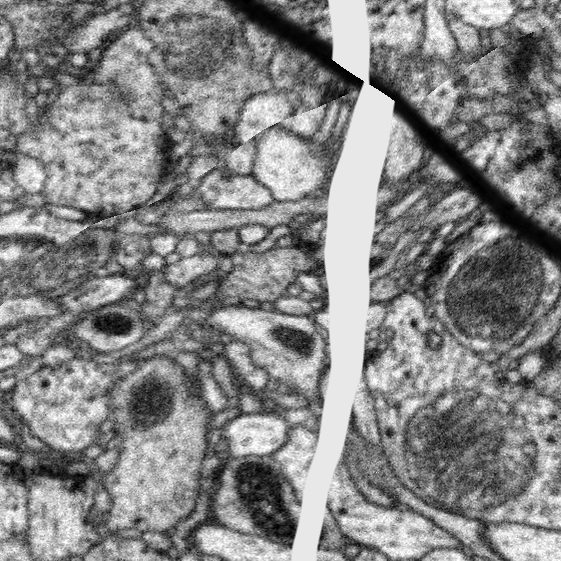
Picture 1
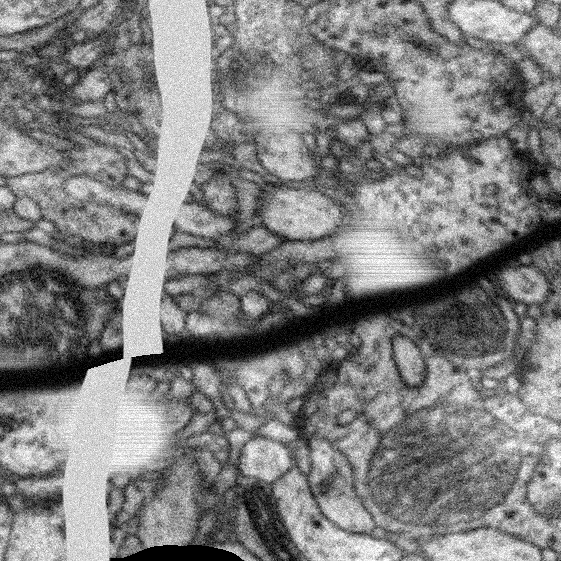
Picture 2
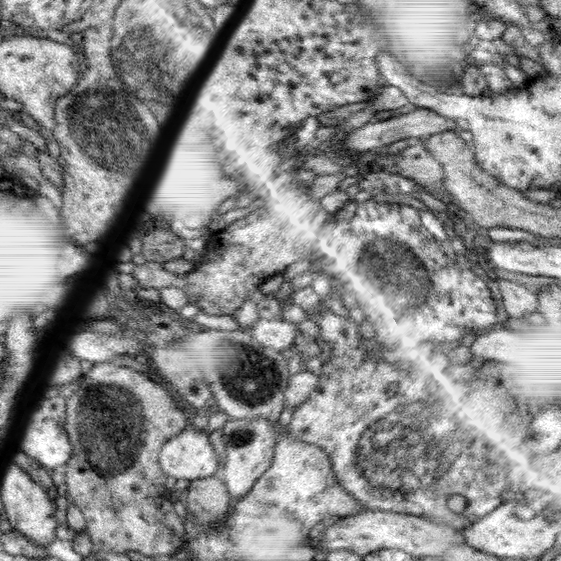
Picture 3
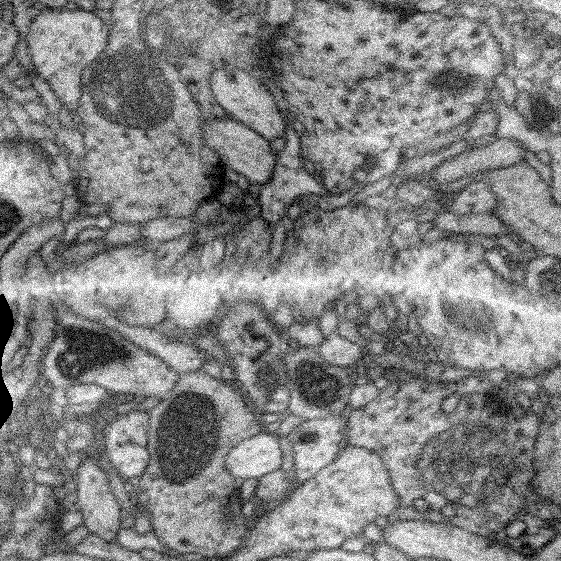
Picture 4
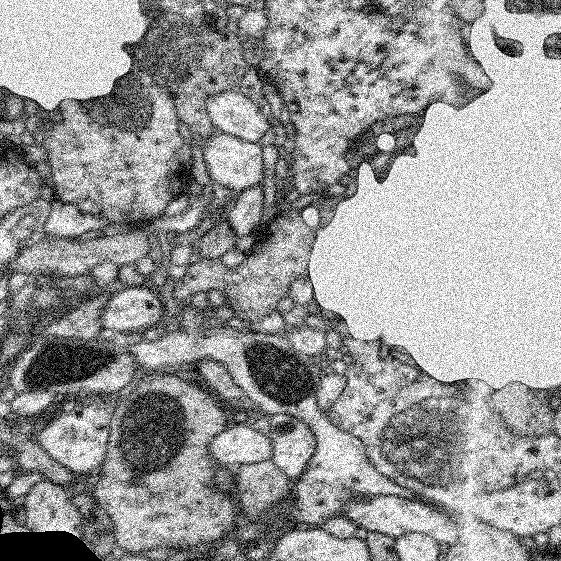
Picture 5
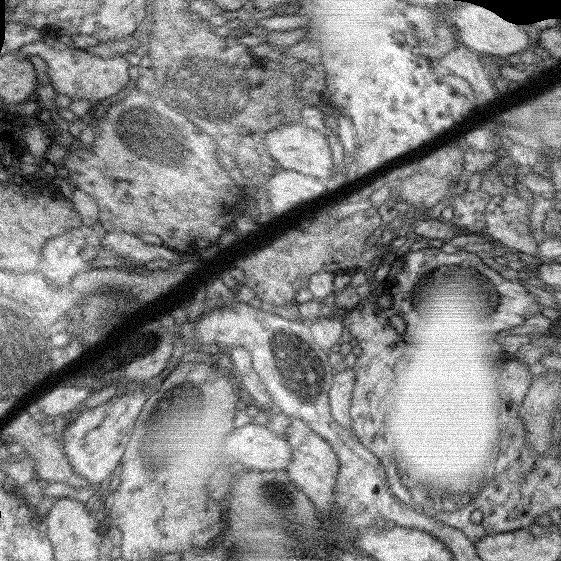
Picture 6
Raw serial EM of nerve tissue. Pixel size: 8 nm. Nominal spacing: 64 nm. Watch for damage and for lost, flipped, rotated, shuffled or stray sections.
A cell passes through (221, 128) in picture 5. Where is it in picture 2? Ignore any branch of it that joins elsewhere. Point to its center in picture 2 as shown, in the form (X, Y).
(282, 152)

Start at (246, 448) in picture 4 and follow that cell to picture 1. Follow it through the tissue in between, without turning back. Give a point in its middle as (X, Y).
(253, 434)

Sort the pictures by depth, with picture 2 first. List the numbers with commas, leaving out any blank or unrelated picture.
2, 1, 6, 5, 3, 4

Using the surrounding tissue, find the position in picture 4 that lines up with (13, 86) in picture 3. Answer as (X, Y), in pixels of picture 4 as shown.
(46, 59)

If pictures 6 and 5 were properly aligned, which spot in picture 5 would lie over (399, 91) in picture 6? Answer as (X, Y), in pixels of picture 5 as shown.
(340, 53)

